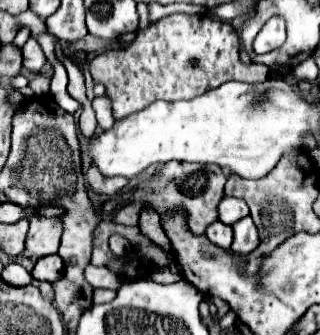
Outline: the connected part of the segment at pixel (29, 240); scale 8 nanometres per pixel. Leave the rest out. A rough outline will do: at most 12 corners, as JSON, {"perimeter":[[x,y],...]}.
{"perimeter":[[30,218],[22,256],[58,252],[60,218]]}

